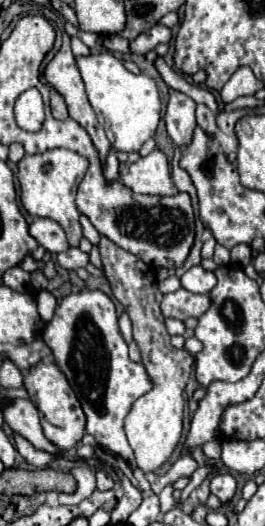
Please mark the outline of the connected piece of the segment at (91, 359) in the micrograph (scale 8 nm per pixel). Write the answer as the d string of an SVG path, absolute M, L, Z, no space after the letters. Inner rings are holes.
M80 291L66 295L52 321L46 325L42 339L52 349L56 365L70 381L86 415L86 431L96 437L98 445L108 447L124 457L136 469L134 453L124 435L124 417L132 401L152 389L150 377L142 363L128 361L128 345L118 331L118 317L114 303L102 291Z

